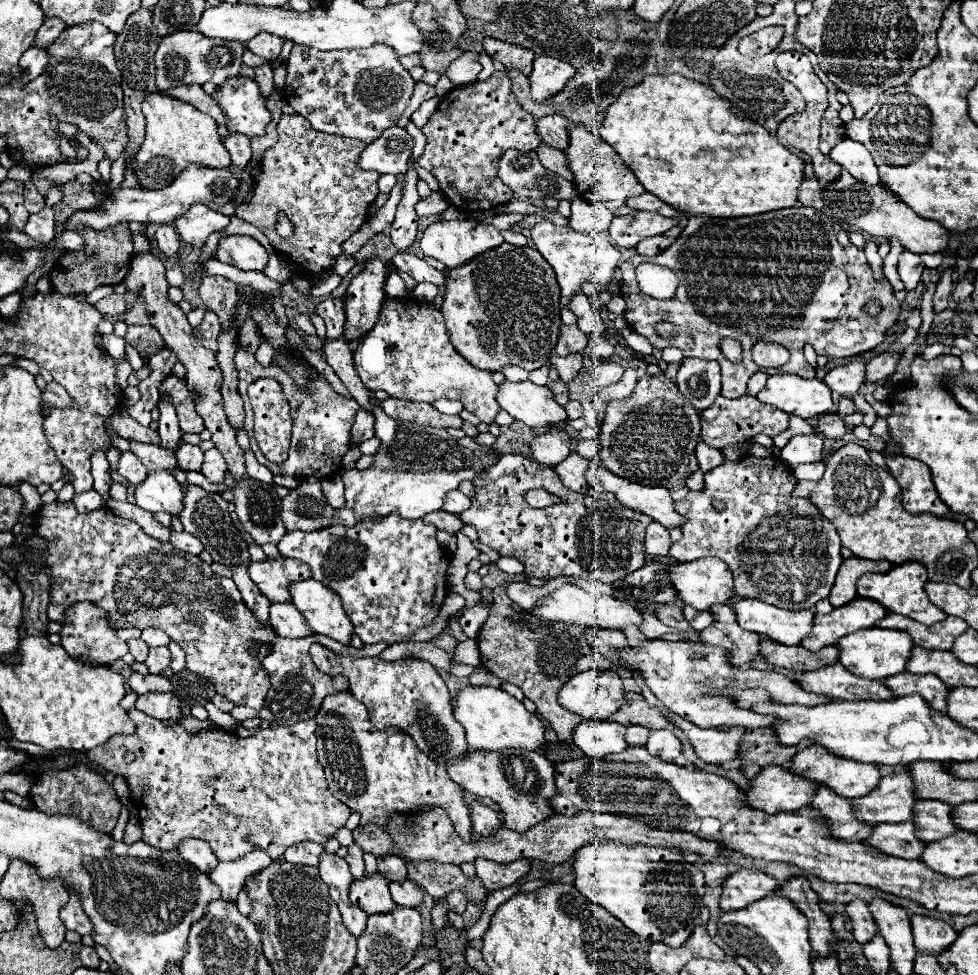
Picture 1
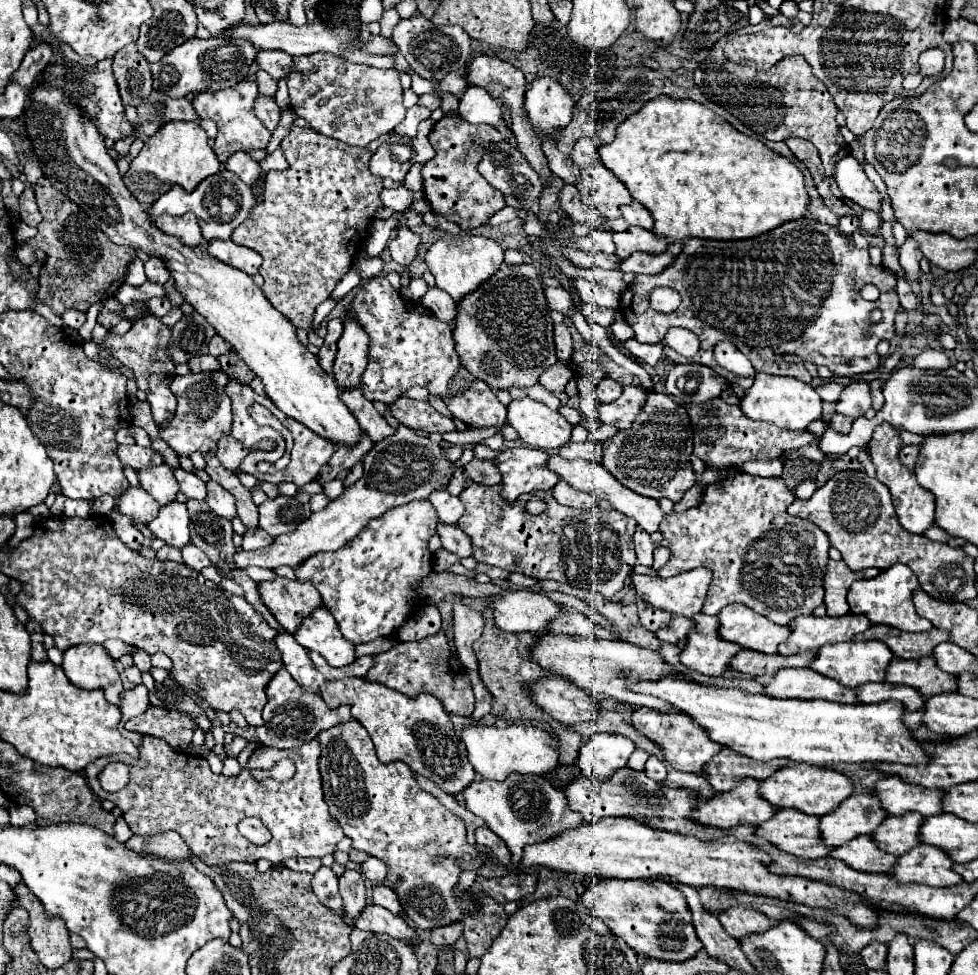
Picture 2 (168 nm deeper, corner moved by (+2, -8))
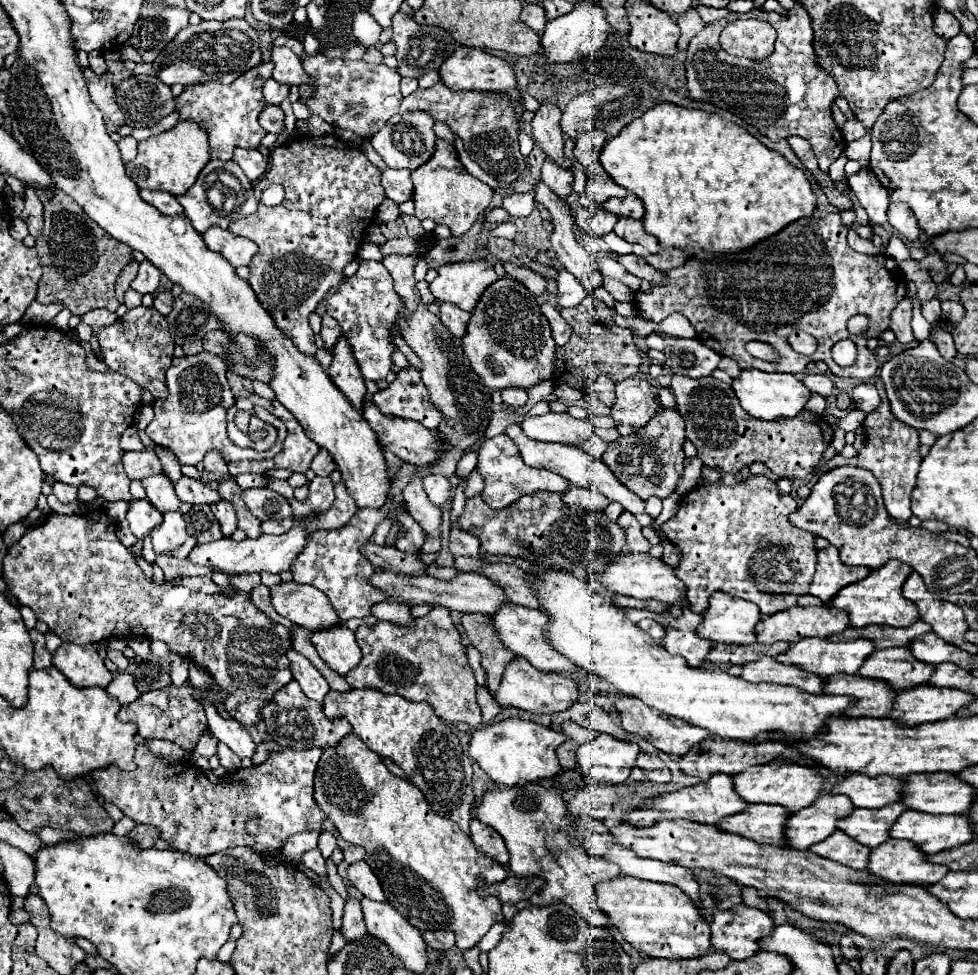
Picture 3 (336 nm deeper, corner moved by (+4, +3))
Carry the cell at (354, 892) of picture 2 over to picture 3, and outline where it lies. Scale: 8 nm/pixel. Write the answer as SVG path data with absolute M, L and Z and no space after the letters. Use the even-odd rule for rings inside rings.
M348 897L348 903L344 907L344 925L342 925L342 935L346 943L352 943L356 939L362 939L366 935L366 925L362 919L360 911L360 901Z

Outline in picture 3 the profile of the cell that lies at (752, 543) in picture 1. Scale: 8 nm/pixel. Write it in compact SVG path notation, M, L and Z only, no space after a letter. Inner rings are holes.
M752 475L748 481L738 481L734 487L732 485L718 485L718 483L712 483L712 485L698 485L696 489L692 489L692 493L688 493L686 497L682 497L682 503L678 507L678 513L666 521L662 525L662 531L666 535L666 539L670 543L674 543L680 553L682 553L682 561L680 561L680 567L676 569L676 575L678 579L684 581L686 589L688 589L688 603L690 603L690 611L694 613L704 613L704 609L708 607L708 597L714 593L714 591L724 591L728 595L734 595L734 597L740 597L740 599L746 599L746 601L752 601L758 605L760 613L762 615L774 615L778 611L786 611L790 609L792 605L796 605L796 599L804 593L808 593L808 585L812 581L812 573L816 569L816 547L814 547L814 535L808 533L808 531L802 531L802 529L796 529L794 525L790 525L788 521L788 515L796 509L794 505L794 499L790 495L780 495L778 487L774 481L770 481L768 477L764 475Z

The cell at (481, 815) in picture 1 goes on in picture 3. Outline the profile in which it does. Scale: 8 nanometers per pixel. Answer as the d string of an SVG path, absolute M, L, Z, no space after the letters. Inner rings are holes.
M472 819L470 839L472 839L472 843L476 845L476 849L478 849L482 855L494 859L494 861L500 863L500 865L506 865L506 863L508 863L506 845L504 845L500 833L496 833L492 827L480 823L478 819Z

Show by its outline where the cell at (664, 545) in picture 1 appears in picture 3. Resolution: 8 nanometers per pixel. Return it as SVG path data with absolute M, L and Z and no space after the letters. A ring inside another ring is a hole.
M622 511L622 515L618 517L618 525L626 531L626 545L632 553L650 551L650 543L644 539L640 523L636 519L632 519L632 515L628 511Z

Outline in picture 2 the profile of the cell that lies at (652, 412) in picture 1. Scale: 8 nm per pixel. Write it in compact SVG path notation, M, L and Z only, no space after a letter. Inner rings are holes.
M648 392L646 404L636 420L626 430L602 444L604 468L626 488L648 498L670 498L678 502L688 488L696 484L696 474L690 464L692 456L692 426L688 412L682 404L674 402L668 394Z

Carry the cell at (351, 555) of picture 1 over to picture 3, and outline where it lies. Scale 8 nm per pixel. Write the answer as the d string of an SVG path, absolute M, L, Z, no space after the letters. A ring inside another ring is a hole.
M388 501L382 509L358 509L356 515L350 519L344 529L334 531L316 531L308 537L306 547L300 551L296 561L292 563L292 579L300 585L312 585L320 589L332 603L334 611L342 621L352 617L366 617L370 615L370 607L378 601L386 601L384 593L372 589L368 585L368 577L376 571L366 557L360 553L360 545L370 541L376 525L392 513L392 503Z

